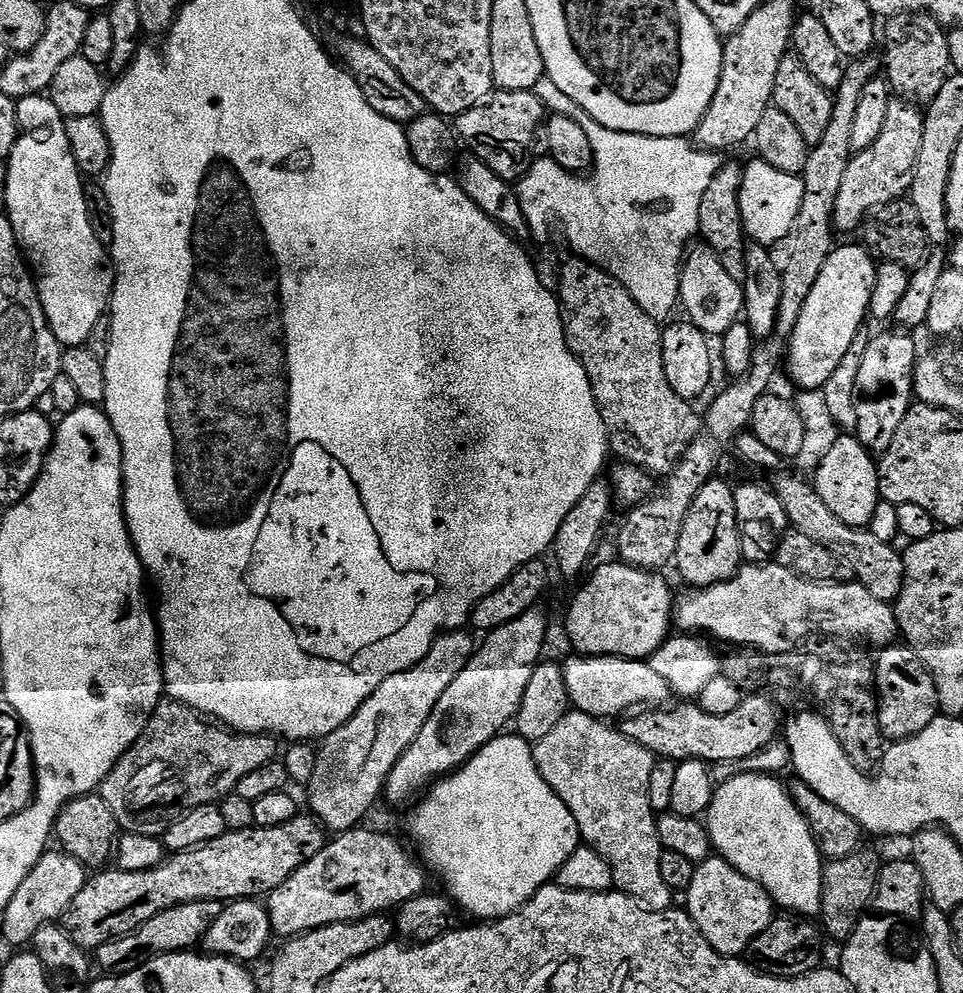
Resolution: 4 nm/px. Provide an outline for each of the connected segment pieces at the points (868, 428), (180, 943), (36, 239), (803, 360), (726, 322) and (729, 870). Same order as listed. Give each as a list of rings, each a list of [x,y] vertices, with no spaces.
[[[895,331],[873,335],[869,339],[855,386],[857,426],[854,432],[860,443],[873,454],[883,454],[892,445],[898,426],[902,426],[902,418],[906,418],[914,402],[916,342],[910,337],[913,335]]]
[[[203,900],[202,902],[186,902],[182,906],[162,910],[162,914],[154,914],[150,922],[135,928],[130,934],[120,936],[95,949],[95,967],[105,976],[121,976],[130,974],[130,970],[138,970],[138,966],[146,966],[146,962],[159,956],[195,949],[203,941],[206,930],[214,926],[224,906],[223,900]]]
[[[47,95],[27,96],[16,101],[20,136],[12,155],[6,161],[6,215],[16,235],[16,243],[35,279],[40,305],[48,319],[56,341],[64,348],[82,348],[87,345],[94,326],[108,311],[112,289],[116,287],[113,265],[106,246],[90,226],[90,214],[84,197],[85,181],[79,166],[70,154],[70,141],[64,129],[65,118]]]
[[[857,244],[833,247],[832,253],[826,258],[826,266],[822,266],[822,274],[818,274],[818,282],[814,282],[814,290],[810,290],[810,298],[806,298],[806,306],[802,306],[798,326],[794,326],[791,341],[786,348],[786,372],[788,368],[797,389],[823,389],[824,384],[830,382],[834,370],[842,366],[842,358],[846,358],[854,338],[865,327],[864,319],[869,319],[878,264],[867,247]]]
[[[707,246],[693,247],[683,259],[681,270],[680,301],[688,311],[687,319],[699,326],[710,338],[720,338],[730,326],[741,319],[744,311],[744,289],[741,281],[736,280],[722,266],[720,256]]]
[[[713,854],[695,867],[693,881],[686,891],[689,918],[698,926],[702,938],[718,950],[718,954],[736,958],[747,953],[750,942],[754,942],[754,938],[758,938],[758,934],[762,934],[762,930],[766,930],[774,919],[770,894],[757,880],[738,874],[738,870],[720,859],[719,855]]]

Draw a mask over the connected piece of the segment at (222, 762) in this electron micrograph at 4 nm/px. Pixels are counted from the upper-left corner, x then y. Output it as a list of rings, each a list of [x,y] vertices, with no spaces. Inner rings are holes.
[[[165,698],[161,700],[159,706],[154,710],[146,730],[140,735],[136,745],[128,752],[128,755],[123,756],[114,766],[114,770],[110,770],[110,774],[98,789],[98,795],[104,799],[106,806],[110,806],[110,810],[114,810],[114,818],[119,822],[121,829],[125,833],[133,832],[134,834],[146,834],[147,836],[160,838],[163,837],[167,828],[174,826],[174,822],[181,820],[190,810],[207,804],[219,804],[227,796],[233,795],[238,782],[242,782],[242,778],[246,778],[246,774],[251,774],[253,770],[258,770],[258,766],[266,766],[271,760],[277,759],[276,744],[278,744],[278,740],[275,736],[245,736],[243,732],[233,732],[227,727],[201,716],[198,710],[194,710],[182,702]]]

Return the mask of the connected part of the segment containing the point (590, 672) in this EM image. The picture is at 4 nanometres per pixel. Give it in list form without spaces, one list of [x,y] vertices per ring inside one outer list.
[[[579,654],[573,657],[573,660],[563,661],[562,667],[567,680],[568,702],[575,711],[577,708],[588,716],[623,717],[629,710],[636,710],[641,706],[660,706],[671,701],[668,699],[673,699],[672,687],[668,685],[666,678],[662,678],[662,674],[658,674],[658,670],[654,670],[648,660]]]

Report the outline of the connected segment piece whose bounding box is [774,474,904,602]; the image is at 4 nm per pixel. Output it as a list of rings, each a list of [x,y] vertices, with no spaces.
[[[782,475],[776,476],[778,478],[776,484],[774,483],[774,491],[778,494],[782,506],[786,506],[789,525],[795,531],[806,534],[806,538],[826,546],[826,550],[834,550],[838,558],[846,558],[846,562],[850,562],[850,566],[856,571],[856,580],[863,584],[866,590],[870,590],[874,598],[889,602],[899,600],[904,586],[904,557],[901,549],[895,543],[882,542],[868,528],[846,526],[846,522],[842,522],[842,518],[835,516],[830,506],[826,506],[826,502],[818,498],[815,487],[809,481],[807,484],[806,481],[799,480],[804,479],[799,475]]]

